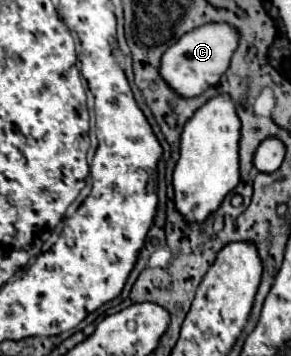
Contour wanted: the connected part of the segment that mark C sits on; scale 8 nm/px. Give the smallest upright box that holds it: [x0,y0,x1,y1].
[159,23,239,97]

